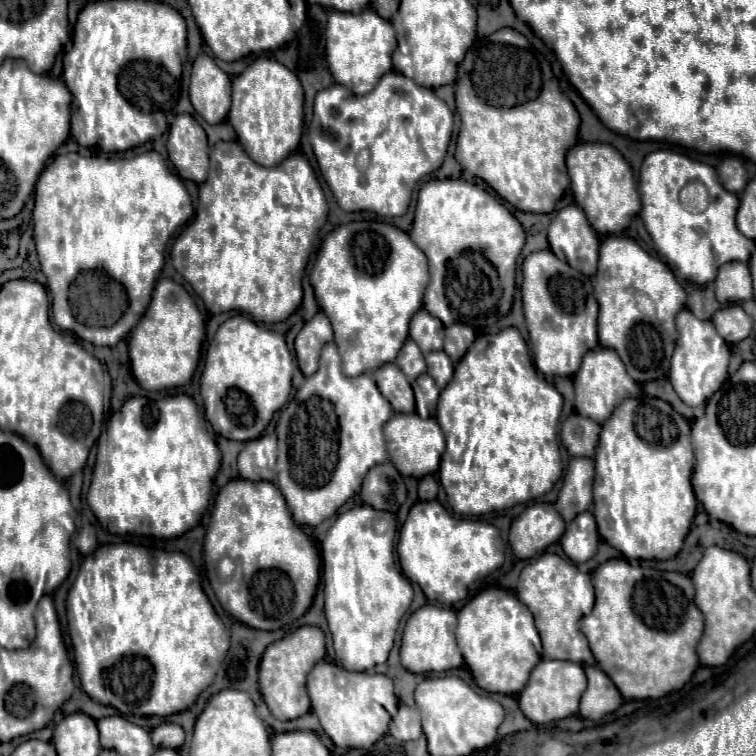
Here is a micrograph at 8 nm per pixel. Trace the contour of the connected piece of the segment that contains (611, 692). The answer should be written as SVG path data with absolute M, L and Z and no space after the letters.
M585 666L589 686L585 696L581 696L581 716L587 720L601 720L605 714L615 712L623 698L609 676L597 666Z

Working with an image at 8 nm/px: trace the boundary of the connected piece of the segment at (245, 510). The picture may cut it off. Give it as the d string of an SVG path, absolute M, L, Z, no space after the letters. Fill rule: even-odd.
M235 478L229 484L225 484L217 498L215 506L212 506L210 522L205 529L203 543L203 562L207 568L207 576L211 580L213 592L221 606L235 616L239 622L259 628L259 630L279 630L285 628L293 622L297 622L307 608L313 602L317 582L319 582L319 568L321 568L321 558L313 542L307 538L307 534L295 524L285 498L281 496L281 490L273 482L249 482L243 478ZM229 556L235 564L237 570L235 574L225 582L217 576L215 566L217 562Z

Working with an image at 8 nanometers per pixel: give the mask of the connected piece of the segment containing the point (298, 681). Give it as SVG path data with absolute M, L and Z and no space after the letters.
M301 626L283 640L267 646L259 664L259 690L277 720L295 720L309 712L309 696L305 688L311 668L325 658L325 634L317 626Z

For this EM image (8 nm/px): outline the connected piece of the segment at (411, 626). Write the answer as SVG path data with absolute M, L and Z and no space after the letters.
M425 604L419 610L415 610L405 624L405 632L403 632L403 640L401 640L403 668L413 674L445 672L445 670L459 668L463 664L463 656L455 644L455 626L457 626L457 616L449 608Z

